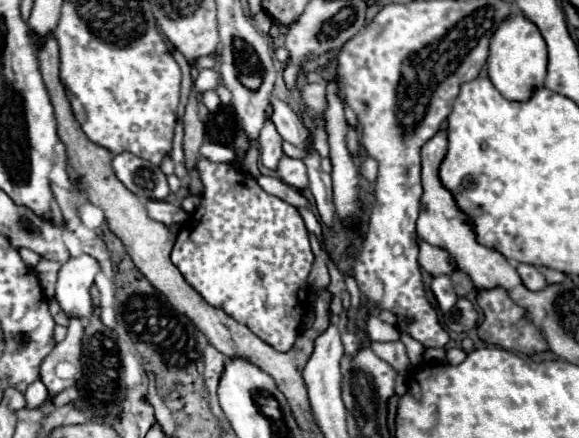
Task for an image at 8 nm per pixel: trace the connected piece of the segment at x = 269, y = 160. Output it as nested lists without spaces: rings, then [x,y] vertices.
[[[268,107],[266,111],[268,111],[268,115],[264,121],[264,129],[260,131],[260,159],[268,169],[276,169],[278,159],[284,155],[282,153],[282,137],[270,119],[272,107]]]

